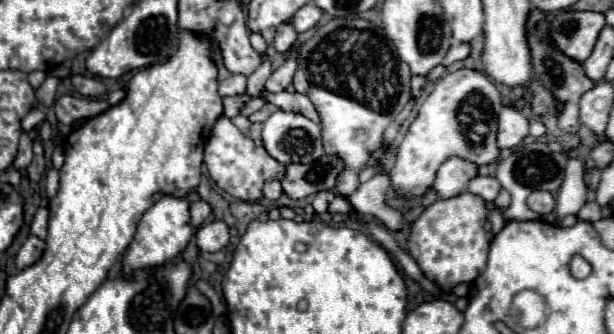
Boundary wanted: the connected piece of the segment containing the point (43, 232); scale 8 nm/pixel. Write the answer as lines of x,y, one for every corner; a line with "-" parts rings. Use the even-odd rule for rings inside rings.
40,207
34,215
34,221
30,225
30,231
40,237
40,239
46,239
48,235
48,219
50,219
50,209
48,207

